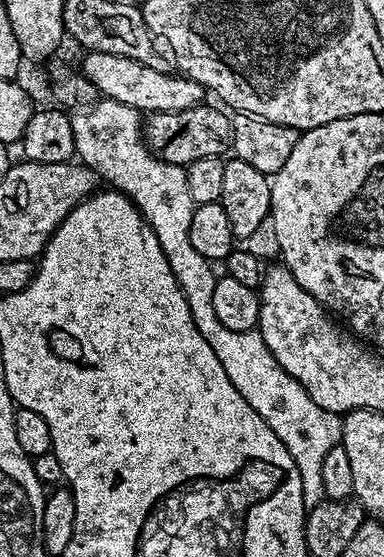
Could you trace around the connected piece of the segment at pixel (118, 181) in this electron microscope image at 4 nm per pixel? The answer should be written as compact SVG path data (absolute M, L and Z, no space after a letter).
M98 98L97 103L93 107L77 109L69 115L71 121L71 133L75 137L75 155L84 166L89 167L102 180L110 179L112 186L117 189L129 189L125 187L133 187L131 190L131 198L134 203L143 204L143 214L153 227L153 232L159 237L161 248L163 249L163 257L167 257L167 265L171 265L171 273L175 273L175 281L179 281L183 297L187 297L187 305L191 309L191 317L195 321L195 325L199 329L199 333L203 333L203 341L207 341L207 345L211 345L211 349L215 349L215 357L219 357L219 365L223 365L223 370L227 373L227 377L231 377L231 385L235 385L235 389L239 389L239 397L243 397L243 401L247 401L247 405L251 405L251 409L255 409L255 413L259 413L259 417L263 417L263 421L267 421L267 425L271 425L271 429L275 429L275 437L279 437L279 441L283 441L283 445L287 445L287 453L291 453L291 461L295 461L295 469L299 469L299 477L303 481L303 501L306 508L314 507L315 504L325 499L323 493L323 485L321 484L321 470L323 469L323 457L327 457L327 453L331 453L333 447L338 446L341 441L341 420L342 416L336 411L328 411L319 405L315 405L315 401L311 401L311 397L307 393L307 389L303 389L303 385L299 385L299 381L295 381L295 377L291 377L279 365L279 361L275 361L275 357L271 353L271 349L267 349L267 345L263 341L260 330L236 331L235 329L227 329L223 325L219 325L219 317L215 317L215 309L211 306L211 293L215 293L215 285L218 276L213 275L214 264L210 260L203 257L203 253L199 253L191 246L191 213L195 206L191 193L187 193L187 173L185 167L180 167L174 163L168 163L162 159L158 159L143 142L143 115L142 112L131 109L131 105L123 105L114 99Z

